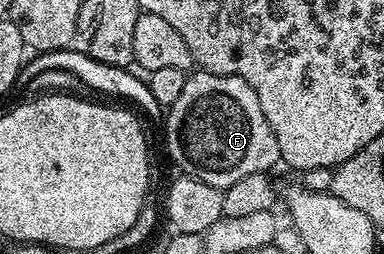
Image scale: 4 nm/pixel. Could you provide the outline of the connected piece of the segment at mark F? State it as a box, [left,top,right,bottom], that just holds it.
[166,73,280,191]

